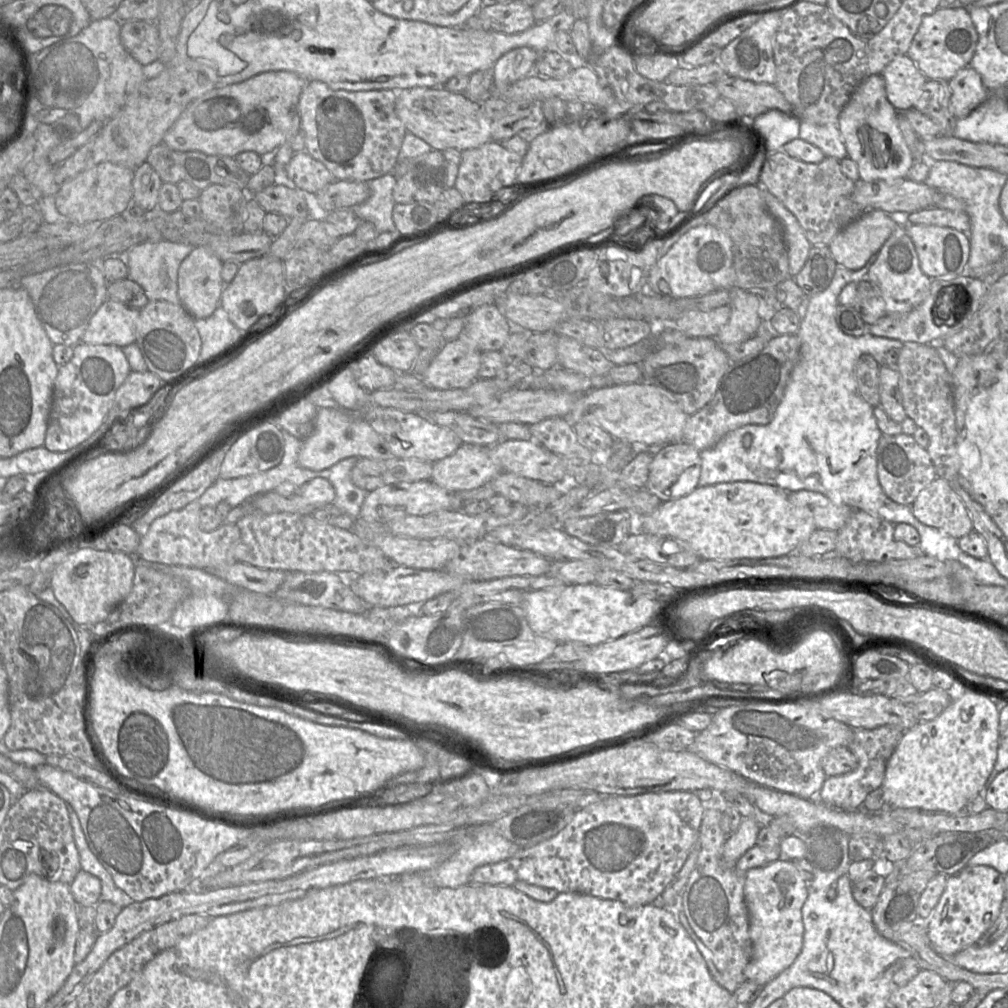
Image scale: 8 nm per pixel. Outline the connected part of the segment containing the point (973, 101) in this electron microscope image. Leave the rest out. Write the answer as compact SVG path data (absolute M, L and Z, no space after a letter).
M971 66L959 70L949 80L950 111L957 118L965 118L984 103L991 92L984 86L980 74Z

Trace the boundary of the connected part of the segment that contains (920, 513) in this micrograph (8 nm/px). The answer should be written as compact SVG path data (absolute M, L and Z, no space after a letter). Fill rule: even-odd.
M936 477L927 487L920 491L911 504L914 516L923 524L939 529L955 539L973 531L972 519L961 498L952 488L952 482Z

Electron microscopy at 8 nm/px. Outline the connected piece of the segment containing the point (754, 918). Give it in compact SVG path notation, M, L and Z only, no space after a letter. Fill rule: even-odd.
M789 859L751 868L744 874L744 879L744 898L753 944L752 957L744 969L744 976L746 980L764 986L791 966L802 950L802 906L808 897L808 883Z

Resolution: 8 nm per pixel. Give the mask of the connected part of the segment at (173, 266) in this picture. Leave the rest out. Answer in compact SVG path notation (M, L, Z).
M166 239L135 245L125 252L125 262L128 266L127 278L143 288L149 301L165 300L174 304L181 304L178 296L178 269L193 248L194 246L191 244Z

